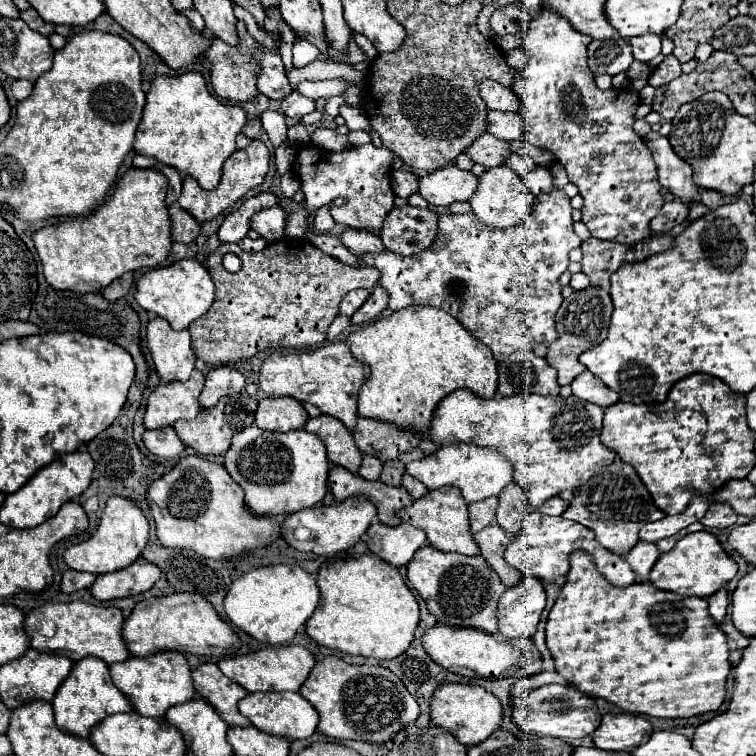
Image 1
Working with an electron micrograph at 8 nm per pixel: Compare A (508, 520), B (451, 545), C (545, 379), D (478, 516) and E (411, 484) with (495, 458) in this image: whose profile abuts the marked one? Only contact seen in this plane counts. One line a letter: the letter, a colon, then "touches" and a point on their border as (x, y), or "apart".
A: touches (504, 487)
B: touches (452, 485)
C: apart
D: touches (482, 499)
E: touches (418, 479)

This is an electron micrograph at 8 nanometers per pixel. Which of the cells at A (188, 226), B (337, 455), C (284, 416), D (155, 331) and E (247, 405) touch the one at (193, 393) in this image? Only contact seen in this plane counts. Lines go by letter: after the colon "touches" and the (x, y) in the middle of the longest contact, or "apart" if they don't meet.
A: apart
B: apart
C: apart
D: touches (180, 380)
E: touches (186, 419)

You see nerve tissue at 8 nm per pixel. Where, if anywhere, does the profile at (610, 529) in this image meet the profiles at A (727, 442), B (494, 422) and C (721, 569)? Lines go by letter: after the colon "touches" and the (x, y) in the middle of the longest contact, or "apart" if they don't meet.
A: touches (643, 483)
B: touches (595, 473)
C: apart

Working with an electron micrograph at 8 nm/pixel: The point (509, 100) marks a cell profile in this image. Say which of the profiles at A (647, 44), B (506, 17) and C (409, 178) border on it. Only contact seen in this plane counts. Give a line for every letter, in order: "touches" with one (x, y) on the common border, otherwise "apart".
A: apart
B: apart
C: apart

